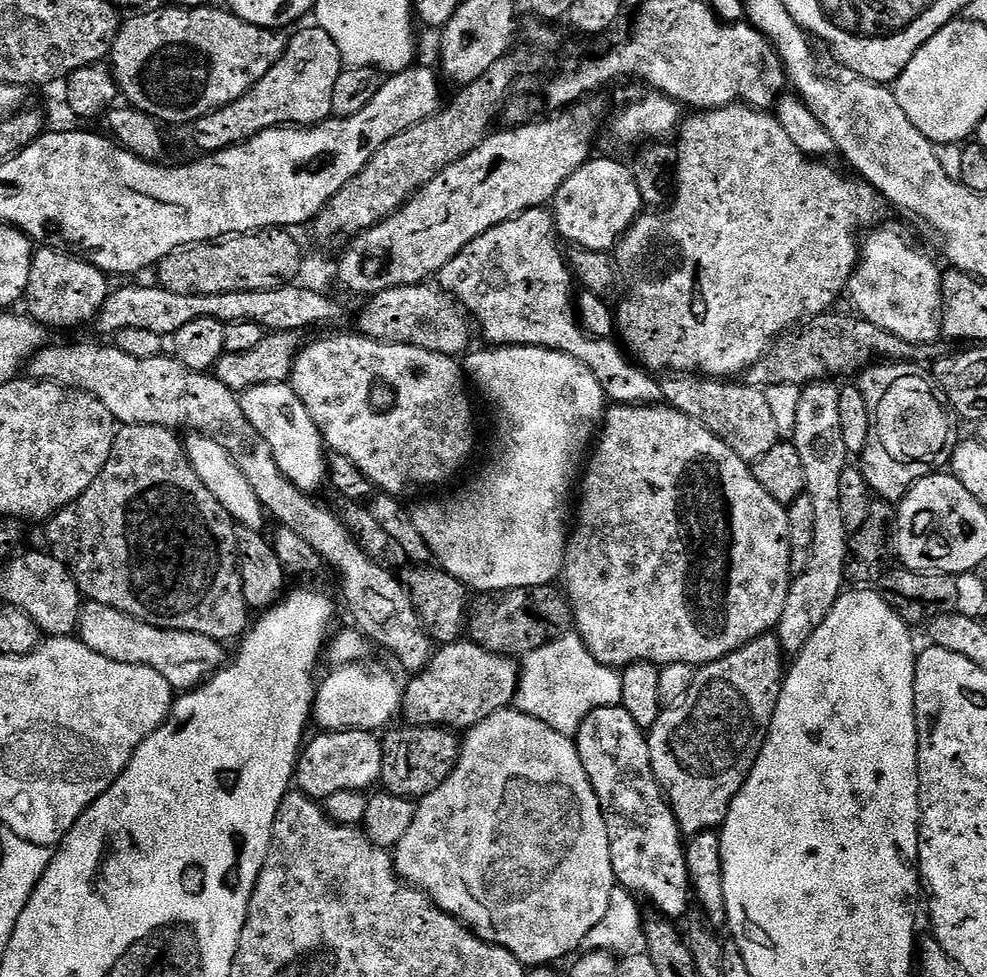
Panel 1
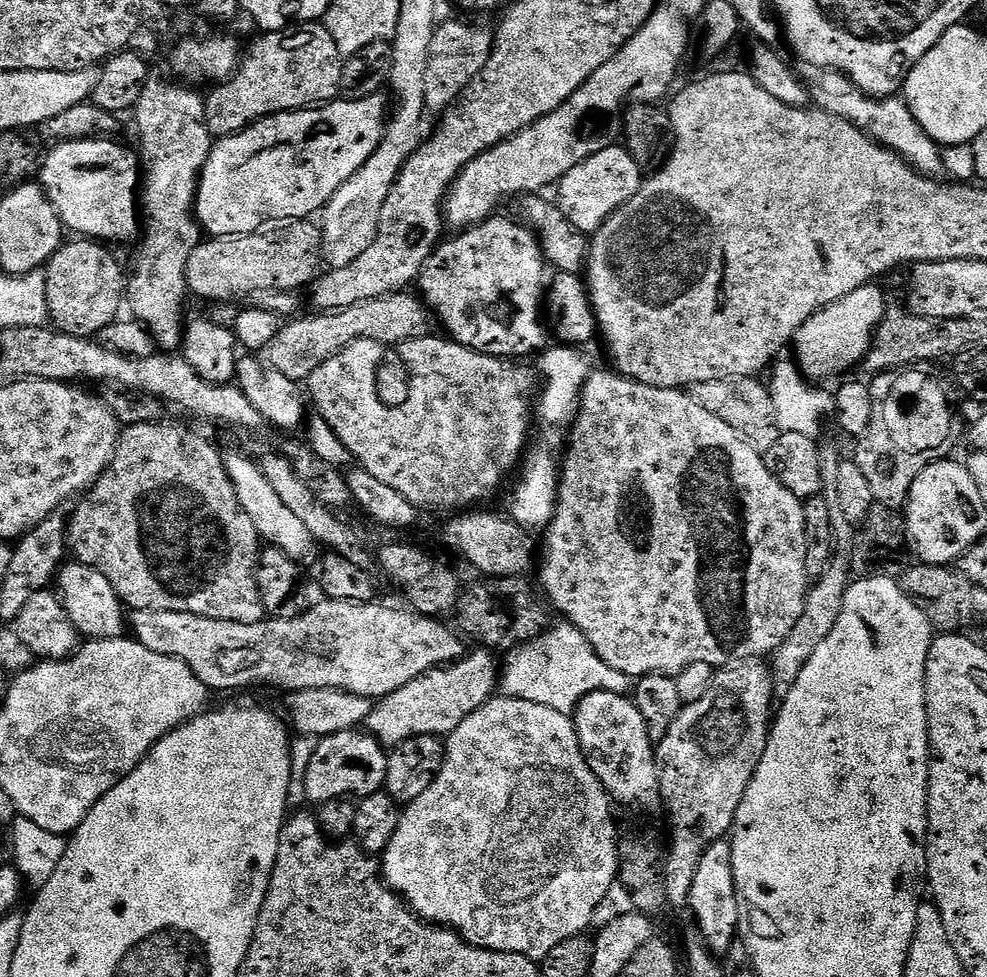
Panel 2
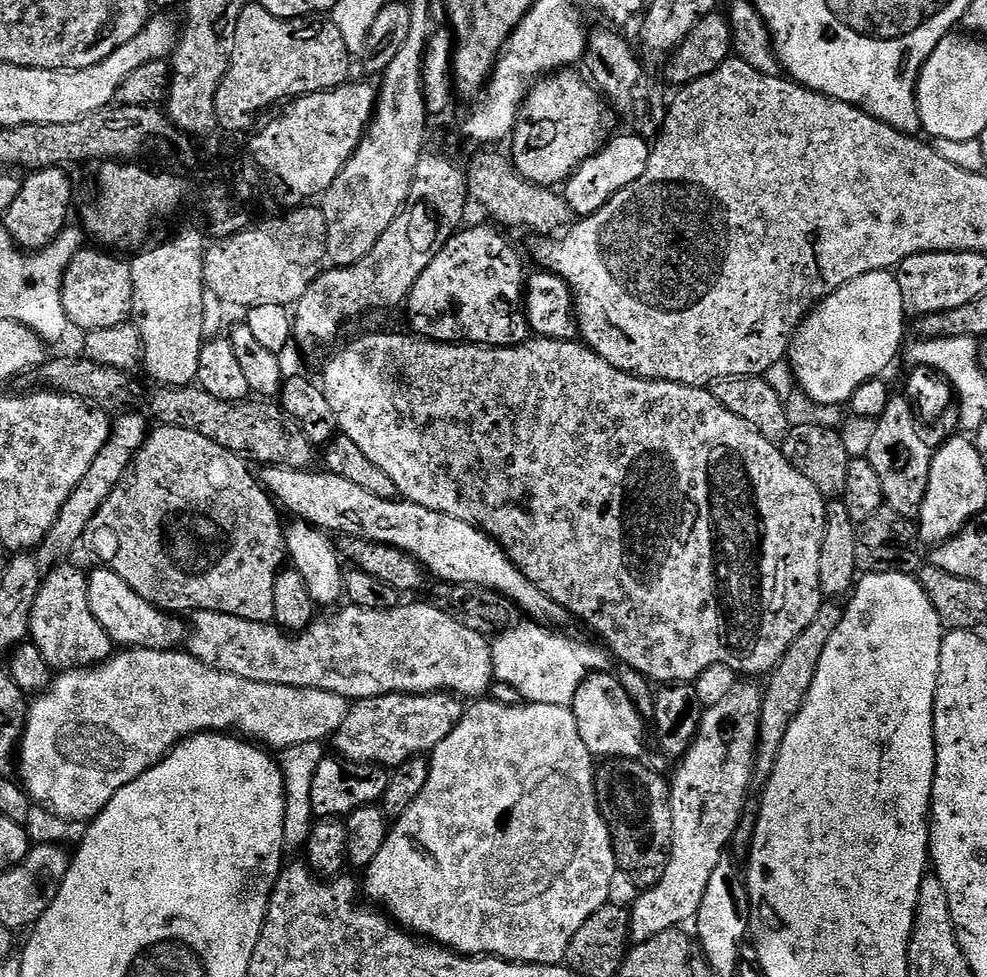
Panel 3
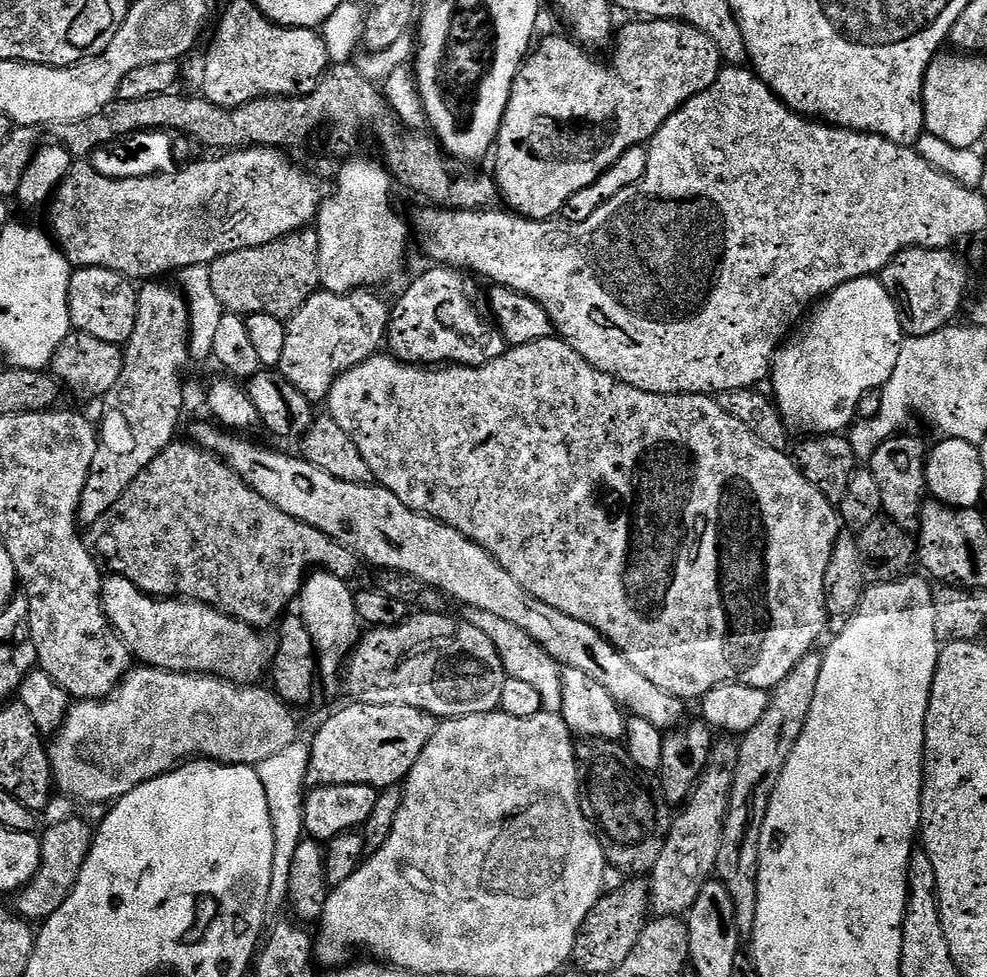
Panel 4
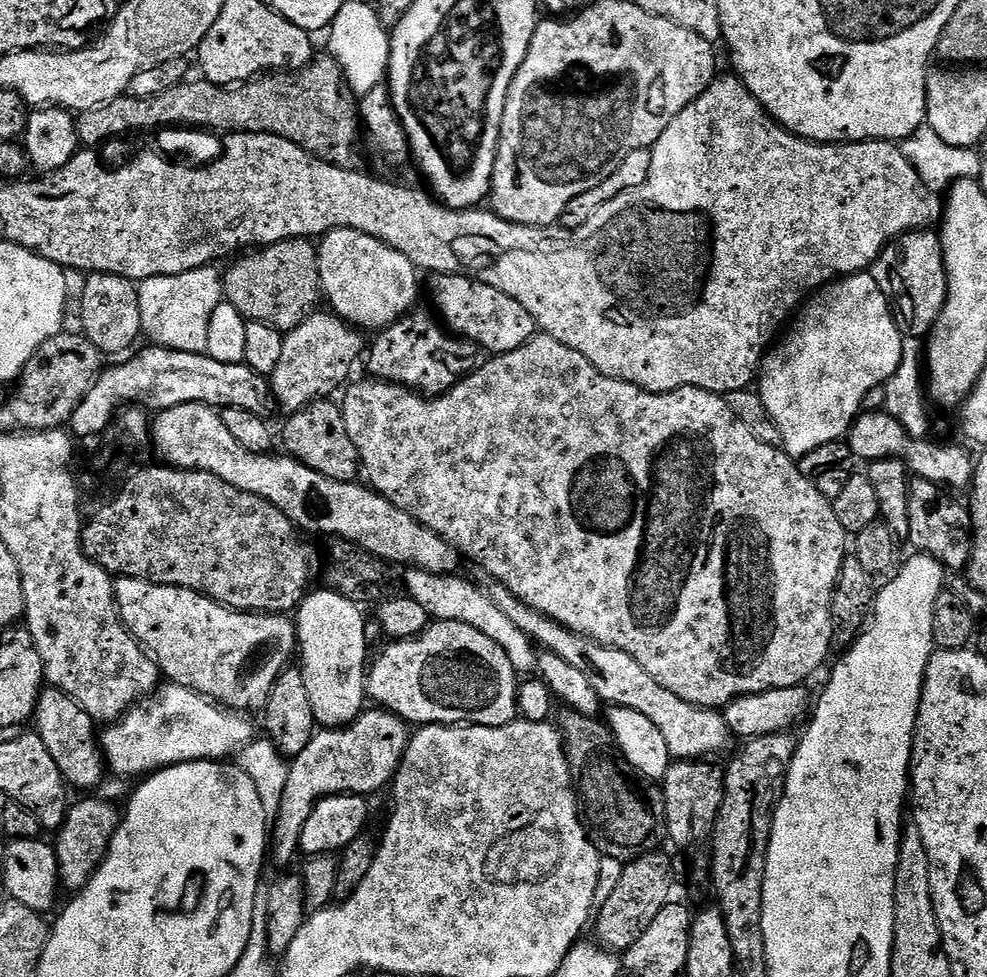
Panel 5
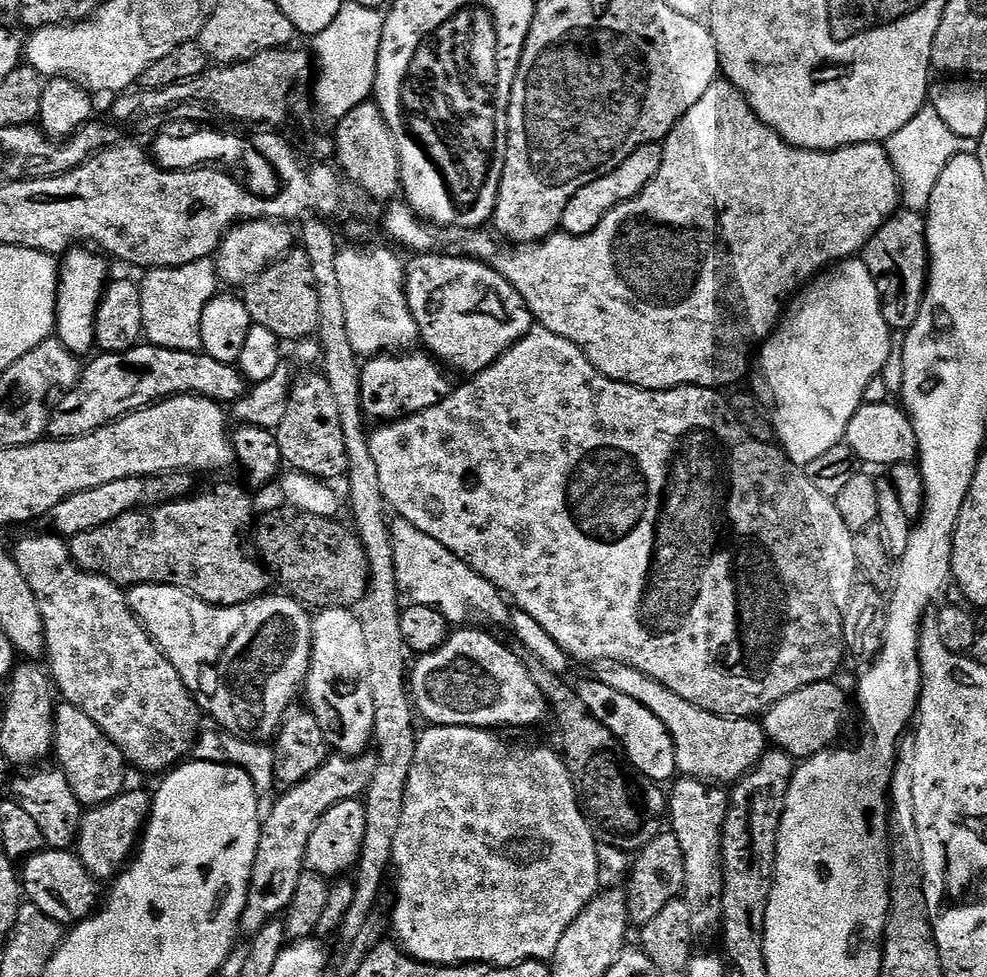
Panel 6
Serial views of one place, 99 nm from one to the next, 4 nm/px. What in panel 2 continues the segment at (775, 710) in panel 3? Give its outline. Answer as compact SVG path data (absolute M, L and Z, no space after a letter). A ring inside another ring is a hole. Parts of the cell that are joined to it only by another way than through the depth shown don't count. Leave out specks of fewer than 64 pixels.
M833 555L825 572L808 589L808 597L802 610L802 618L794 622L794 630L786 634L782 646L771 653L770 671L772 674L772 690L777 697L790 694L794 682L798 682L798 674L802 674L802 666L810 662L810 654L818 650L818 642L826 639L826 634L834 630L838 622L838 614L842 614L842 602L848 593L850 583L850 560L847 555Z

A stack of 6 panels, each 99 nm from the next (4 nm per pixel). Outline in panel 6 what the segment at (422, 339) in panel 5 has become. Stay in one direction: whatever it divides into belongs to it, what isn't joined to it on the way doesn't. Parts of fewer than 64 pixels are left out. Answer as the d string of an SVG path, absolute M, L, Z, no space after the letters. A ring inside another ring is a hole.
M424 350L397 351L365 359L360 370L360 404L365 417L369 421L391 422L438 406L454 390L448 375L449 369Z

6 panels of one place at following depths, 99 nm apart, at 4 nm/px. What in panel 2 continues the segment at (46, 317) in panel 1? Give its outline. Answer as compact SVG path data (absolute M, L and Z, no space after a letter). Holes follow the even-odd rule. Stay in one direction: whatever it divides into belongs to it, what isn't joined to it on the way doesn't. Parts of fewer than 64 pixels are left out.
M72 238L72 241L61 243L60 249L49 258L43 269L46 282L46 302L51 323L67 336L99 337L104 328L118 320L121 315L120 304L125 303L125 269L110 253L103 243L87 238Z

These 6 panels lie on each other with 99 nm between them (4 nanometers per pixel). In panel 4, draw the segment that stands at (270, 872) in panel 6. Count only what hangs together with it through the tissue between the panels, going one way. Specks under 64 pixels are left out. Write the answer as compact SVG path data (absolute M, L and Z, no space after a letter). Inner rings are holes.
M355 702L345 703L345 708L340 708L320 729L316 732L316 737L310 740L311 748L309 750L309 766L307 783L312 786L325 788L331 784L369 784L370 787L383 790L399 785L410 774L410 770L414 766L414 762L418 762L418 754L422 754L422 750L426 750L426 742L430 742L430 738L434 738L437 717L431 716L428 712L418 710L414 706L398 706L397 704L383 704L382 706L374 706L373 704L357 704Z

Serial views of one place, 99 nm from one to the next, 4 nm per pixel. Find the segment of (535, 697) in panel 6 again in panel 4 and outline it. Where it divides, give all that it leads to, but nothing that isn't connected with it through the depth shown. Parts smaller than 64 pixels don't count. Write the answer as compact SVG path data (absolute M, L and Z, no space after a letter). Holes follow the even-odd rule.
M416 612L409 615L408 618L401 621L400 624L396 624L390 628L373 627L371 630L365 631L363 635L357 639L356 646L347 657L346 667L342 672L342 688L344 684L345 690L348 691L347 699L357 704L373 704L374 706L382 706L383 704L414 706L418 710L428 712L431 716L437 718L469 716L470 714L486 714L487 712L497 711L497 709L500 708L502 688L506 679L503 664L500 661L497 649L482 630L475 629L474 626L461 622L460 620L458 622L454 617L448 615L449 614L445 614L444 612Z

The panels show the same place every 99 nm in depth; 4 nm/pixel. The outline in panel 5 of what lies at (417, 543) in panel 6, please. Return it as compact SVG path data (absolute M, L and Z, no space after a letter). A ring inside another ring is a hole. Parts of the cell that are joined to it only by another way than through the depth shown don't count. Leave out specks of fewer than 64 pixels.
M409 569L406 576L407 595L420 603L428 612L431 619L442 621L460 621L463 624L474 626L481 630L491 641L498 642L510 658L511 664L517 673L524 674L530 670L537 669L536 657L538 655L535 644L522 630L498 609L487 591L476 586L468 580L462 580L462 576L453 574L450 576L438 576L433 572L420 569Z

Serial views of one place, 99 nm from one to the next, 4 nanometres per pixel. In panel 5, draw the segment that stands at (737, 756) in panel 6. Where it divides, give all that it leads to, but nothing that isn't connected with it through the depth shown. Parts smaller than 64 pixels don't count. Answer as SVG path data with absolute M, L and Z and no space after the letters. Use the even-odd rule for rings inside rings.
M493 583L491 587L487 589L489 598L507 618L510 618L510 621L514 622L514 625L518 626L518 629L522 630L522 634L526 634L543 651L558 654L558 658L566 658L570 666L574 666L579 673L589 679L590 686L605 705L629 707L650 718L666 738L666 746L669 747L673 761L712 758L715 757L715 752L720 752L728 743L733 743L732 731L717 709L699 708L697 704L678 698L678 694L666 690L666 686L662 686L658 678L650 678L650 674L646 674L644 667L634 662L634 658L630 658L626 650L597 644L590 637L562 626L554 618L534 610L526 602L510 594L506 586Z

